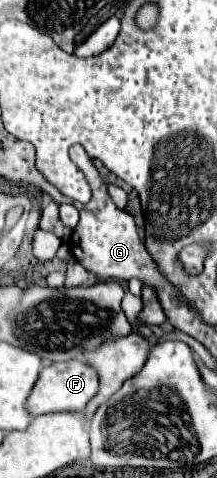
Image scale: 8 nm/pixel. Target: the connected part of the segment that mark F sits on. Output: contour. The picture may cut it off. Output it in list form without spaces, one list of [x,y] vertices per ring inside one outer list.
[[[68,360],[68,362],[54,362],[40,372],[36,386],[32,388],[32,396],[28,398],[28,410],[34,416],[48,414],[48,412],[78,412],[84,410],[86,404],[96,396],[100,386],[98,372],[88,366],[84,360]]]

